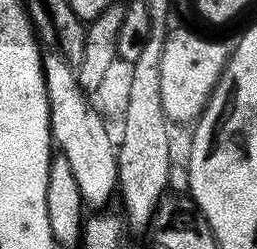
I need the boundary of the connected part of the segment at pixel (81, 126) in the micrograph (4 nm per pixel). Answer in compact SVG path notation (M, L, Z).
M58 52L43 53L42 55L42 75L46 81L46 95L50 105L50 136L53 145L57 147L61 154L68 160L72 168L72 176L76 176L76 185L80 188L80 196L83 203L90 208L102 208L110 197L115 197L118 189L118 152L108 140L105 132L105 122L101 115L90 106L87 91L82 89L82 83L75 67L69 65L62 55Z

